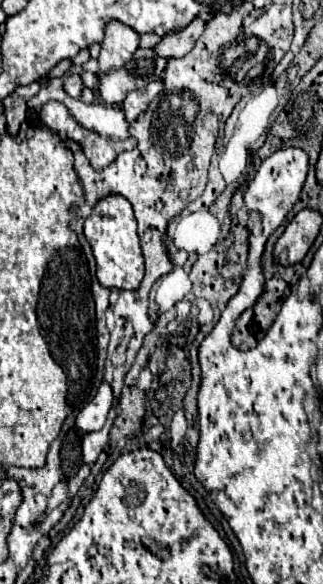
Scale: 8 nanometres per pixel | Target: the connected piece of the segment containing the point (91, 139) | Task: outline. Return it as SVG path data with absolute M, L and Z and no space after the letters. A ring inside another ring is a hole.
M65 116L63 118L63 128L61 128L61 136L63 138L71 138L75 140L77 144L81 144L83 148L83 154L87 156L89 164L95 168L95 170L101 170L101 168L107 168L119 152L123 150L133 150L137 146L137 140L135 138L127 138L125 142L123 140L109 140L109 138L103 138L99 136L97 132L93 130L87 130L83 126L79 126L73 118Z

